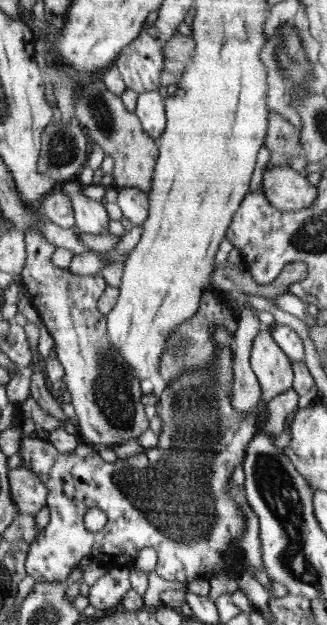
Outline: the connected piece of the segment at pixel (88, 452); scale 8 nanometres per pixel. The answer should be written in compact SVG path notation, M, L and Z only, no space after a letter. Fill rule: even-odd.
M214 328L218 353L212 366L206 370L186 370L186 374L182 374L176 382L167 384L159 398L153 399L161 418L162 432L158 436L158 446L144 452L144 466L134 466L130 457L126 460L118 458L114 464L105 462L97 448L84 442L70 454L62 454L56 452L49 442L33 436L21 438L22 467L39 475L47 486L46 506L50 511L49 523L30 545L25 562L27 576L37 582L66 582L84 556L102 562L109 569L123 568L129 566L136 553L147 546L157 552L157 574L177 585L190 585L200 574L208 569L214 570L218 564L224 564L232 576L237 577L243 572L245 556L241 540L247 529L247 518L229 493L230 480L234 469L243 464L246 450L258 432L258 408L241 415L231 402L235 353L230 346L233 338L226 328ZM89 508L97 508L107 514L106 526L100 532L85 529L83 518Z

